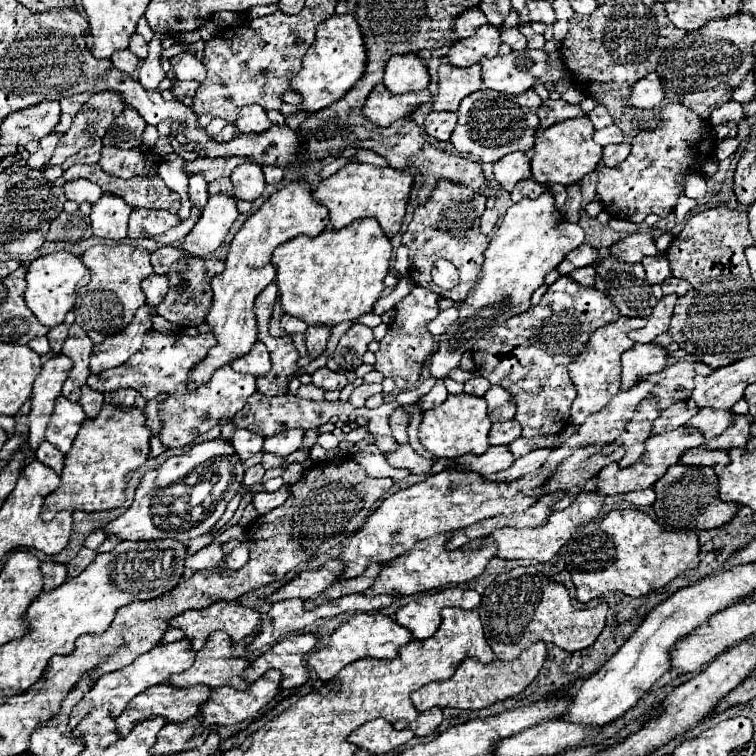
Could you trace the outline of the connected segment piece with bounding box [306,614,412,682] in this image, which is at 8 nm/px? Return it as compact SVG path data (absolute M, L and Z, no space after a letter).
M356 614L346 624L342 624L330 638L330 642L316 652L308 654L308 664L314 668L320 680L332 680L338 676L338 672L348 666L350 662L356 662L360 658L378 658L378 660L394 660L398 658L398 650L406 646L412 640L410 630L394 622L390 616L384 614Z

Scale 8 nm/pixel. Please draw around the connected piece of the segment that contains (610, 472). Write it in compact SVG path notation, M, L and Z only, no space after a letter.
M680 426L676 430L670 430L670 432L662 432L662 434L652 434L648 440L646 440L646 450L642 454L642 458L634 464L634 466L628 466L628 468L620 468L616 462L602 468L600 474L598 474L598 492L600 494L618 494L618 492L632 492L632 490L642 490L642 488L650 488L658 478L662 478L666 474L666 470L672 466L672 464L678 464L678 458L684 454L684 450L688 448L696 448L696 446L702 446L704 442L704 436L702 436L702 430L696 430L696 428L688 428L688 426Z

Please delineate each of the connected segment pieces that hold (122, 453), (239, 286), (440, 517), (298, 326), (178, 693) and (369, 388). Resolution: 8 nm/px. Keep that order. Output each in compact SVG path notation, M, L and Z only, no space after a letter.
M104 404L96 418L86 418L72 442L60 474L60 486L48 494L42 518L50 522L60 510L110 510L124 504L124 488L128 472L138 470L150 452L150 428L144 424L146 414L140 408L120 408Z
M292 182L286 188L274 192L260 206L256 214L248 216L248 220L242 224L242 228L236 232L234 240L230 242L226 270L222 274L216 274L210 282L214 296L212 296L212 308L206 316L206 324L210 326L218 344L212 346L208 350L208 356L190 370L188 374L190 392L206 384L218 368L234 362L236 358L242 358L258 340L254 300L274 280L274 266L270 262L274 248L300 234L308 234L310 238L316 238L326 228L328 228L328 210L322 204L314 202L312 192L304 182Z
M446 468L440 474L430 474L424 482L382 500L380 506L368 516L364 526L352 536L350 544L340 554L340 560L346 562L346 574L342 578L362 574L362 570L366 570L366 566L372 562L390 562L392 558L398 558L410 550L418 540L442 532L454 532L486 518L522 512L538 502L542 490L544 486L534 488L530 494L510 494L508 482L492 482L478 472L458 472L454 468Z
M284 314L282 318L280 318L280 326L282 326L282 330L286 332L286 334L294 334L294 332L306 332L306 322L302 322L302 320L298 320L298 318L294 318L294 316L288 316L288 314Z
M170 684L152 686L150 690L144 690L142 694L138 694L126 706L126 710L116 718L118 732L120 732L120 736L126 736L134 724L148 720L148 718L154 718L154 716L164 716L164 718L168 718L168 722L184 722L200 710L200 706L206 702L206 698L210 698L210 688L204 684L196 684L190 688L178 688L178 686L170 686Z
M360 384L358 388L354 388L354 392L350 396L350 404L354 408L362 408L366 404L366 400L378 392L382 392L382 384Z

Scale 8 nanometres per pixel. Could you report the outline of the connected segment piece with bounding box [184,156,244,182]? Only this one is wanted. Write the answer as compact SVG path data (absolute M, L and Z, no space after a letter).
M198 156L194 162L188 162L184 166L186 174L206 174L206 180L212 182L216 178L228 176L238 164L242 164L244 158L206 158L206 156Z

